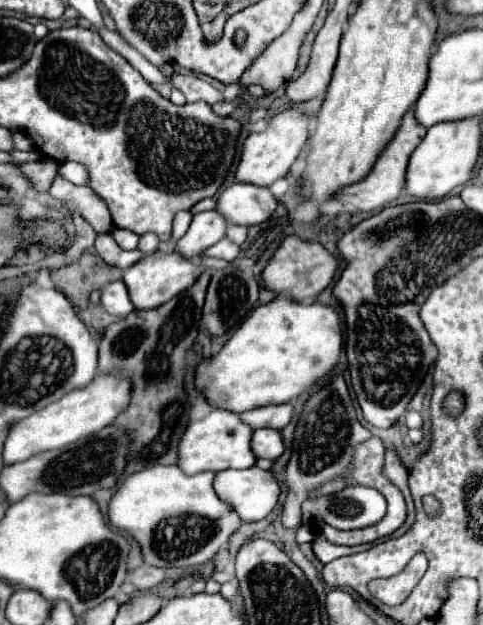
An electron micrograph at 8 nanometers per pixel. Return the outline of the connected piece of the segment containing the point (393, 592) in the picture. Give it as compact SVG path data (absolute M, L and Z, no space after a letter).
M420 552L409 561L399 574L370 581L368 584L369 592L377 600L381 600L383 604L389 604L389 606L401 604L409 596L409 592L415 588L415 584L421 580L427 566L427 558L424 553Z

